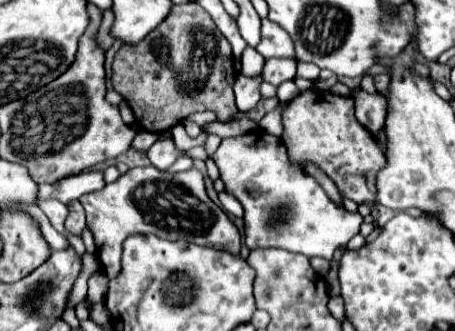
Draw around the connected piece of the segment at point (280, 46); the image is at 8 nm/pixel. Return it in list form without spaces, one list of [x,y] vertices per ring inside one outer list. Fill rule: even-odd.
[[[261,19],[261,41],[255,47],[265,59],[269,57],[295,57],[291,37],[273,21]]]

